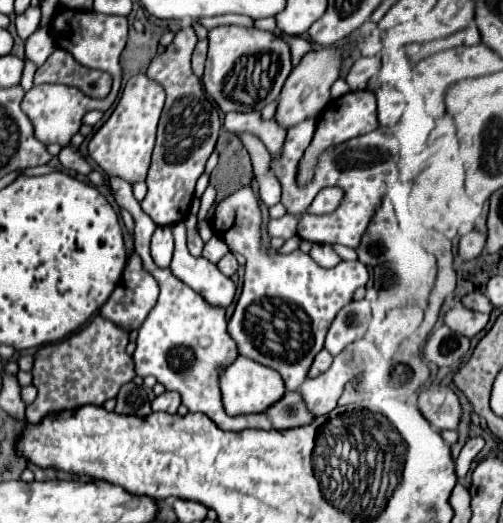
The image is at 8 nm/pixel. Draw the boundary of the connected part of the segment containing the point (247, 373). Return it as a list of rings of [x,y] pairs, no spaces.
[[[237,358],[219,378],[219,390],[223,408],[229,416],[243,416],[243,414],[261,414],[267,408],[271,408],[275,402],[283,398],[285,386],[279,374],[273,370],[267,370],[265,366],[259,366],[247,358]]]

